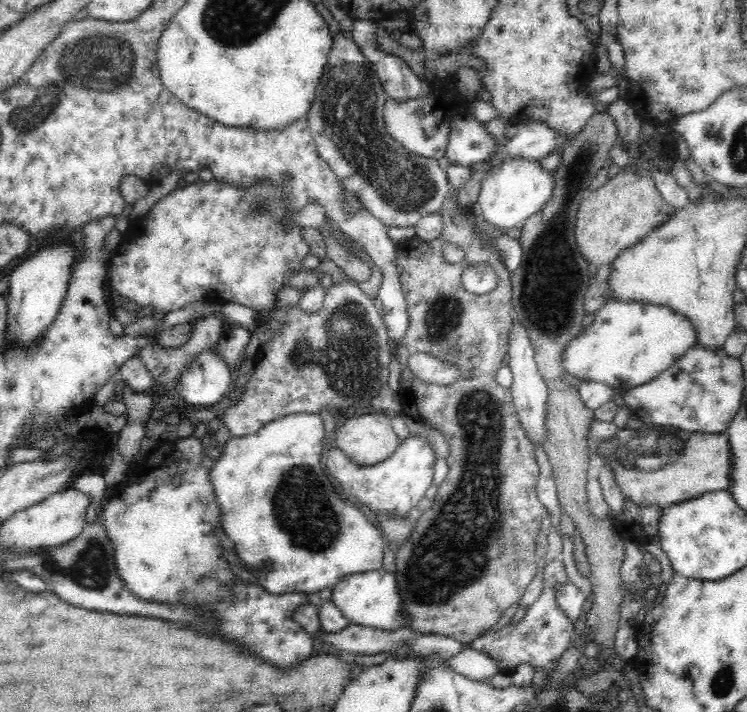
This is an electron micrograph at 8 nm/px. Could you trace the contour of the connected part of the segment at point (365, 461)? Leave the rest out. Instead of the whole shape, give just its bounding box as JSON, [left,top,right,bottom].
[336,410,401,466]

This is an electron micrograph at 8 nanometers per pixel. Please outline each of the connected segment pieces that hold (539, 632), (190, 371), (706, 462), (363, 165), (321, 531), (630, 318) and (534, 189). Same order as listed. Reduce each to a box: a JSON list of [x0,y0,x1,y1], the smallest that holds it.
[[469,556,573,673],[177,348,235,404],[595,424,731,510],[306,32,451,229],[209,413,384,595],[560,297,697,393],[477,159,552,231]]

